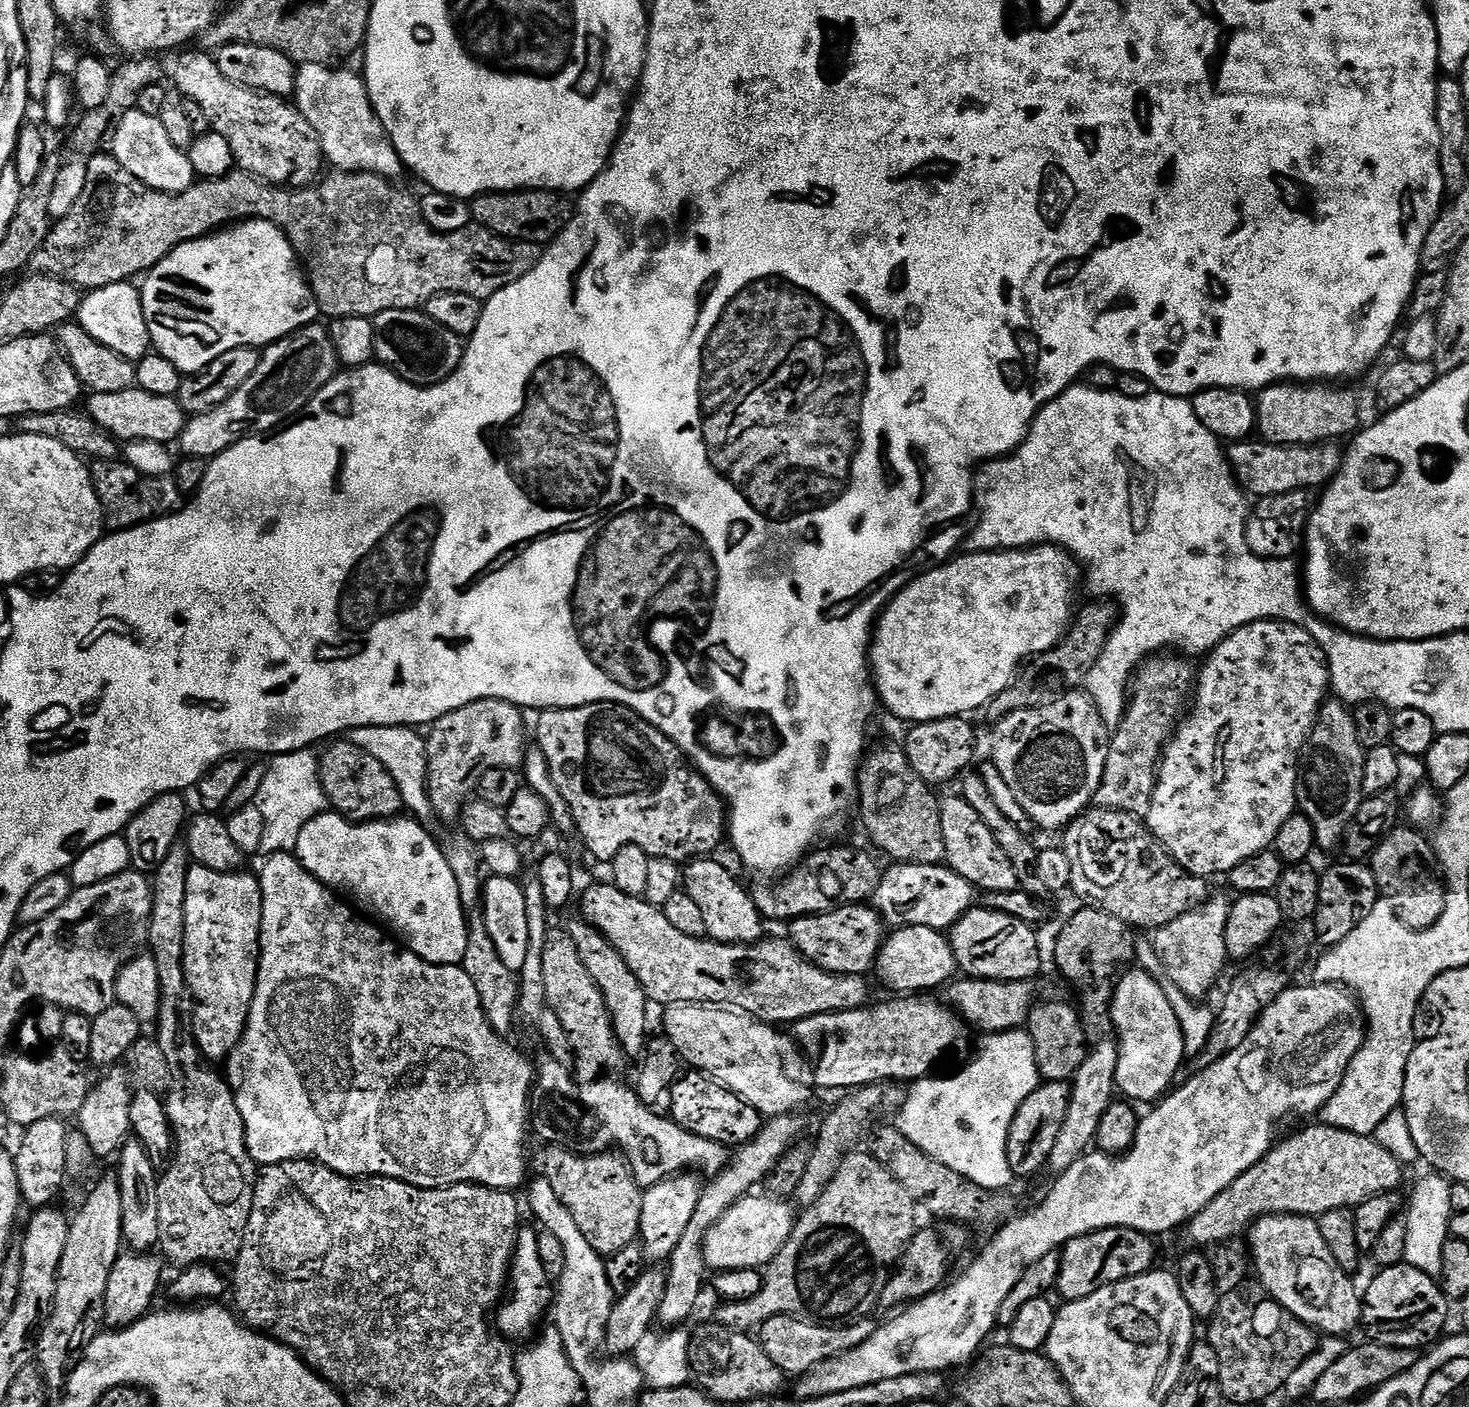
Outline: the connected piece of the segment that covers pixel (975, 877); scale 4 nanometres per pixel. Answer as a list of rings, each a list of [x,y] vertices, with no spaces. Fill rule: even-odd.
[[[959,794],[948,797],[945,795],[940,802],[940,817],[942,818],[942,842],[946,842],[944,859],[947,867],[954,869],[962,878],[966,878],[966,882],[970,882],[972,887],[981,893],[1008,892],[1021,887],[1020,876],[1014,870],[1014,862],[1010,862],[1010,858],[1006,858],[1006,854],[1002,854],[1002,846],[998,846],[998,842],[994,842],[994,834],[990,830],[990,826],[986,826],[986,822],[982,822],[982,818],[978,818],[978,810],[974,810],[974,806],[970,806],[970,802],[966,802]]]

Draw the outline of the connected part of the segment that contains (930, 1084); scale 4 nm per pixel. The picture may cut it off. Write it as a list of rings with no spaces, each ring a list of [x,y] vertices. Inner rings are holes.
[[[1027,1031],[997,1032],[989,1035],[987,1040],[988,1045],[957,1076],[948,1076],[945,1080],[925,1078],[915,1081],[908,1088],[904,1109],[898,1117],[898,1127],[906,1138],[910,1138],[910,1142],[914,1142],[914,1146],[921,1148],[930,1158],[950,1166],[950,1170],[958,1170],[958,1174],[970,1178],[970,1182],[998,1192],[1007,1189],[1008,1183],[1014,1180],[1006,1158],[1006,1142],[1014,1114],[1018,1114],[1018,1106],[1022,1106],[1022,1102],[1026,1102],[1026,1098],[1030,1098],[1030,1094],[1040,1087],[1042,1077],[1036,1065],[1034,1042]]]

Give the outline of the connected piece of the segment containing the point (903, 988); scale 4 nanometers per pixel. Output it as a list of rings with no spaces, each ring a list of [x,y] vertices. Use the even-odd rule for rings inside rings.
[[[910,926],[909,928],[895,929],[885,939],[880,948],[880,957],[876,959],[875,975],[880,975],[880,980],[888,988],[893,988],[896,994],[928,994],[931,988],[943,989],[957,975],[956,959],[952,944],[944,932],[939,932],[926,926]]]

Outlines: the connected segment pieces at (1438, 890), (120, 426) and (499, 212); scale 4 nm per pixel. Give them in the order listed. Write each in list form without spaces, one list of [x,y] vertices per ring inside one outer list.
[[[1397,826],[1384,835],[1380,845],[1372,851],[1370,867],[1379,895],[1390,901],[1396,909],[1397,918],[1414,930],[1422,930],[1434,926],[1434,922],[1442,918],[1446,902],[1445,886],[1429,837],[1422,836],[1415,827],[1407,827]]]
[[[133,386],[118,394],[93,392],[87,398],[86,411],[89,418],[120,442],[150,440],[154,444],[171,445],[179,441],[186,423],[186,414],[176,396],[150,394]]]
[[[525,188],[515,192],[481,192],[471,201],[472,219],[481,228],[507,240],[547,246],[568,225],[574,211],[569,197],[549,188]]]

